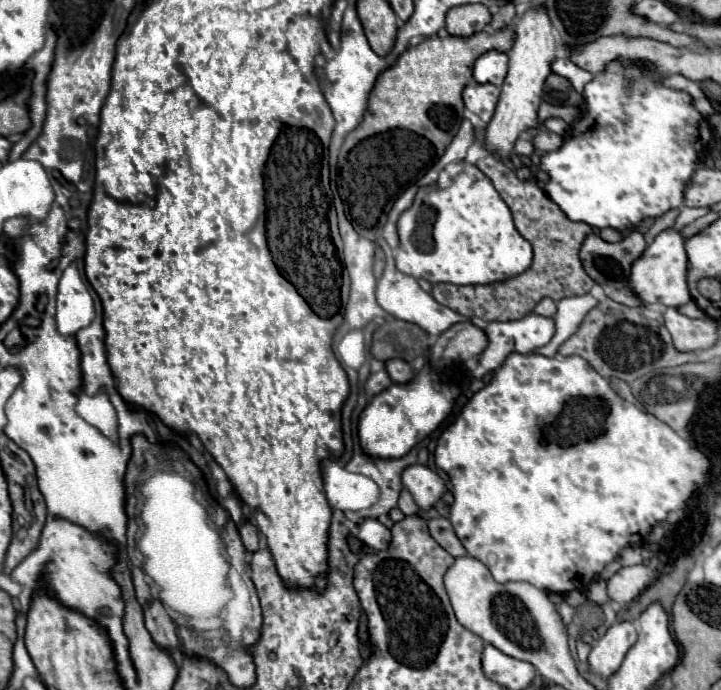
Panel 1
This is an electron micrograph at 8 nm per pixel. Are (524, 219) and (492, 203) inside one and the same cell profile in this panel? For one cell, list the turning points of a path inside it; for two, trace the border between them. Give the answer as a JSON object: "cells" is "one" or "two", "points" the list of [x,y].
{"cells":"two","points":[[533,258],[534,249],[531,243],[517,231],[511,209],[508,208],[507,203],[503,201],[499,192],[495,189],[491,179],[477,167]]}

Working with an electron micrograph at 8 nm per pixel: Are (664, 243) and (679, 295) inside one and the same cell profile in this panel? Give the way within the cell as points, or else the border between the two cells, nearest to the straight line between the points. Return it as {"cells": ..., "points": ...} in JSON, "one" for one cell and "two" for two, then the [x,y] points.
{"cells":"one","points":[[664,260],[665,291]]}

